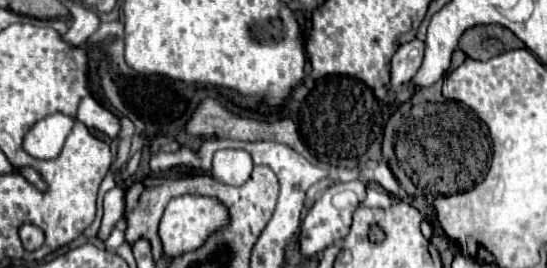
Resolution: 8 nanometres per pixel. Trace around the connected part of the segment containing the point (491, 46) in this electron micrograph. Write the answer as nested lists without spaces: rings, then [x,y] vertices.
[[[479,25],[467,29],[459,41],[459,49],[473,59],[491,59],[501,51],[521,47],[521,41],[501,25]]]

